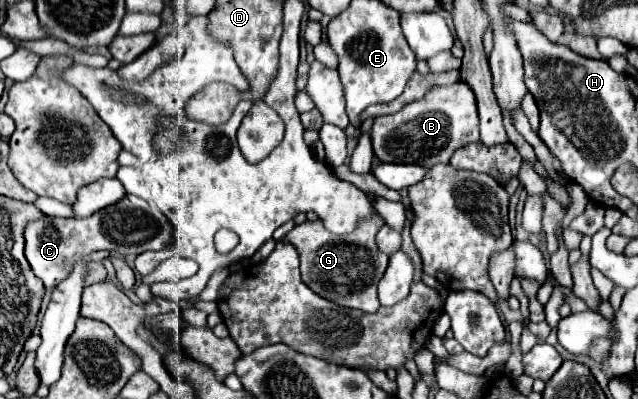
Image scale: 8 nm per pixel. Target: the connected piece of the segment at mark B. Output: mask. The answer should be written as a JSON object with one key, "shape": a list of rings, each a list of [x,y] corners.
{"shape":[[[467,82],[431,86],[421,100],[403,106],[397,114],[375,118],[369,136],[373,152],[381,162],[421,164],[429,168],[439,162],[445,164],[459,146],[479,140],[475,94]]]}

